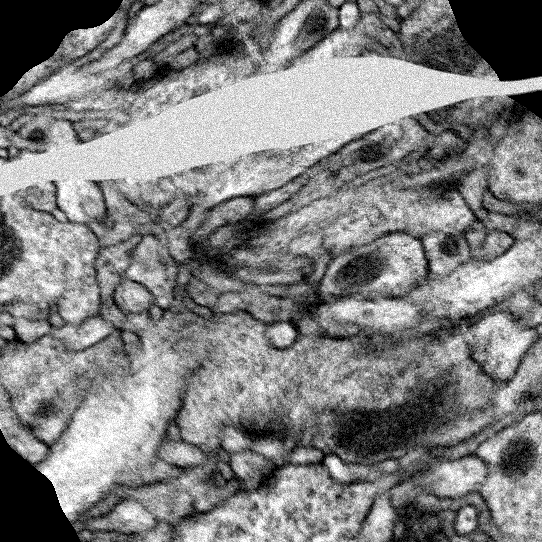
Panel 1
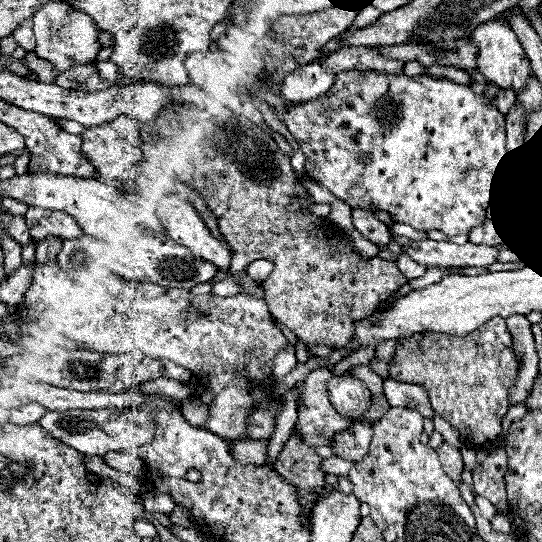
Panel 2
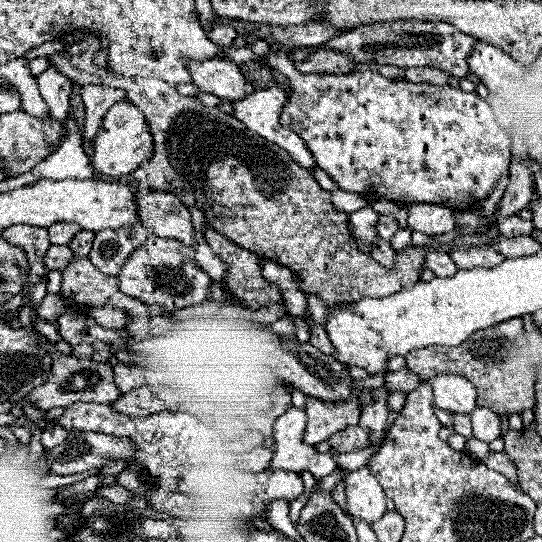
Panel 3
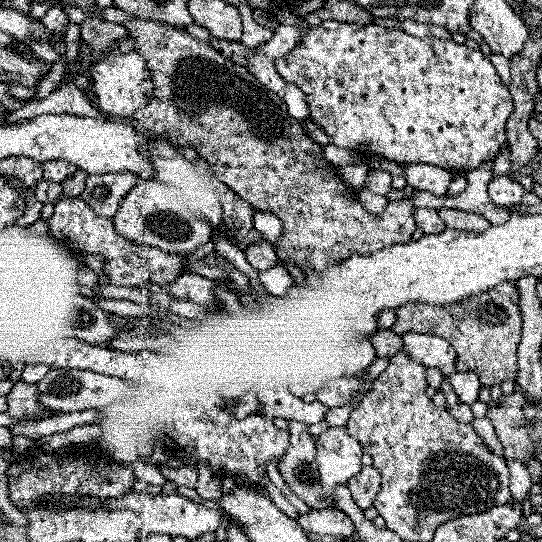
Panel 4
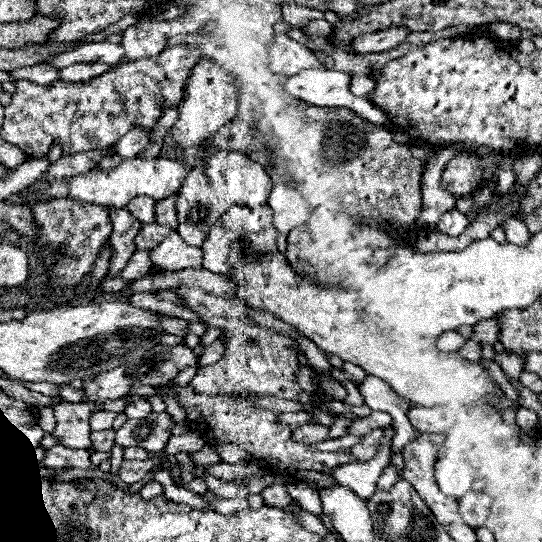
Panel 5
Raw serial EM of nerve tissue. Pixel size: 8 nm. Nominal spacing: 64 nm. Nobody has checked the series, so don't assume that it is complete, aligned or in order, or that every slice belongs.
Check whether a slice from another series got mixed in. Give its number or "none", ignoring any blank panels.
none

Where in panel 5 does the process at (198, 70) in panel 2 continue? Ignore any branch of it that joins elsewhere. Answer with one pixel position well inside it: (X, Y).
(288, 56)

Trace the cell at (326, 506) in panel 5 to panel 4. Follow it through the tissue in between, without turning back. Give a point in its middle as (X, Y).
(272, 533)

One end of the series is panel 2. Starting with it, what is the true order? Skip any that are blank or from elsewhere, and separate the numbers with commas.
2, 1, 4, 3, 5

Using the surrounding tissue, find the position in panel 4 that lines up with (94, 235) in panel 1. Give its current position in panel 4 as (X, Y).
(348, 422)

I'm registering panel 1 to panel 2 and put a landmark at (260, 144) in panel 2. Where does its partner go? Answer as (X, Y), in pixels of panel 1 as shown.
(373, 449)

